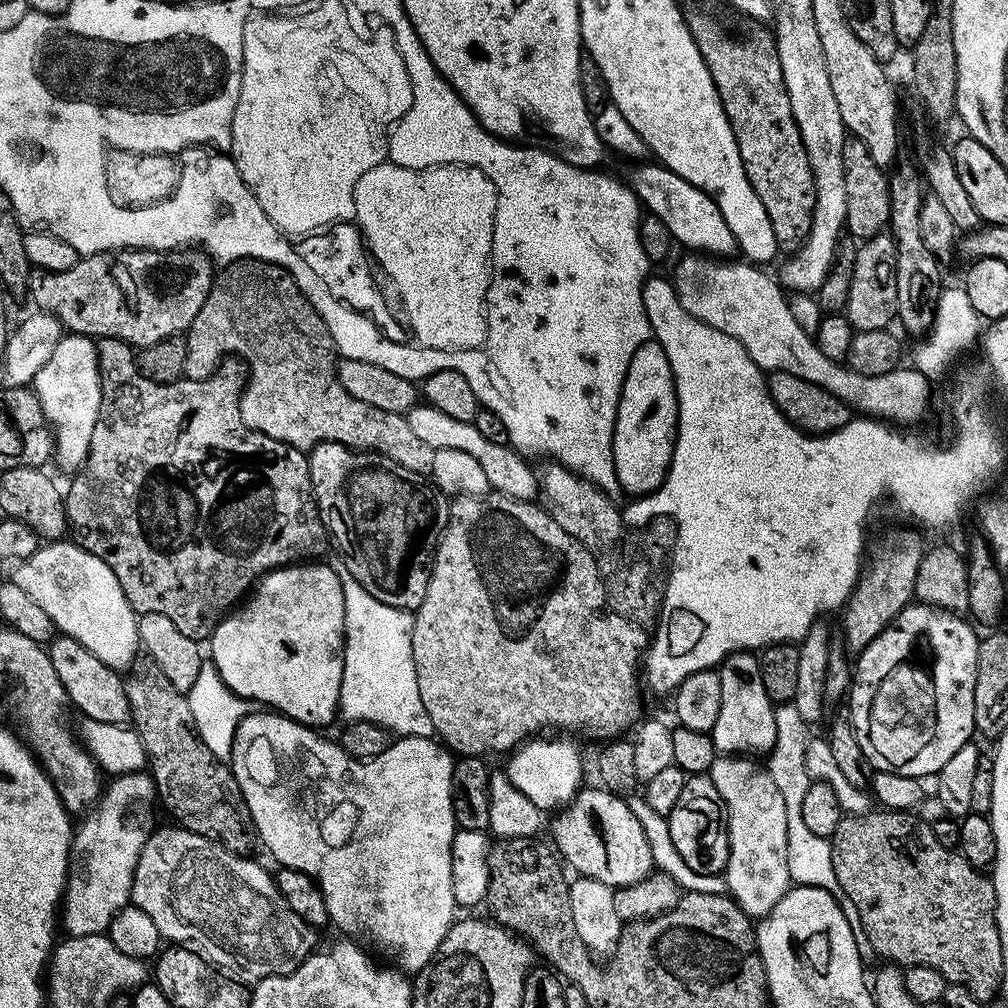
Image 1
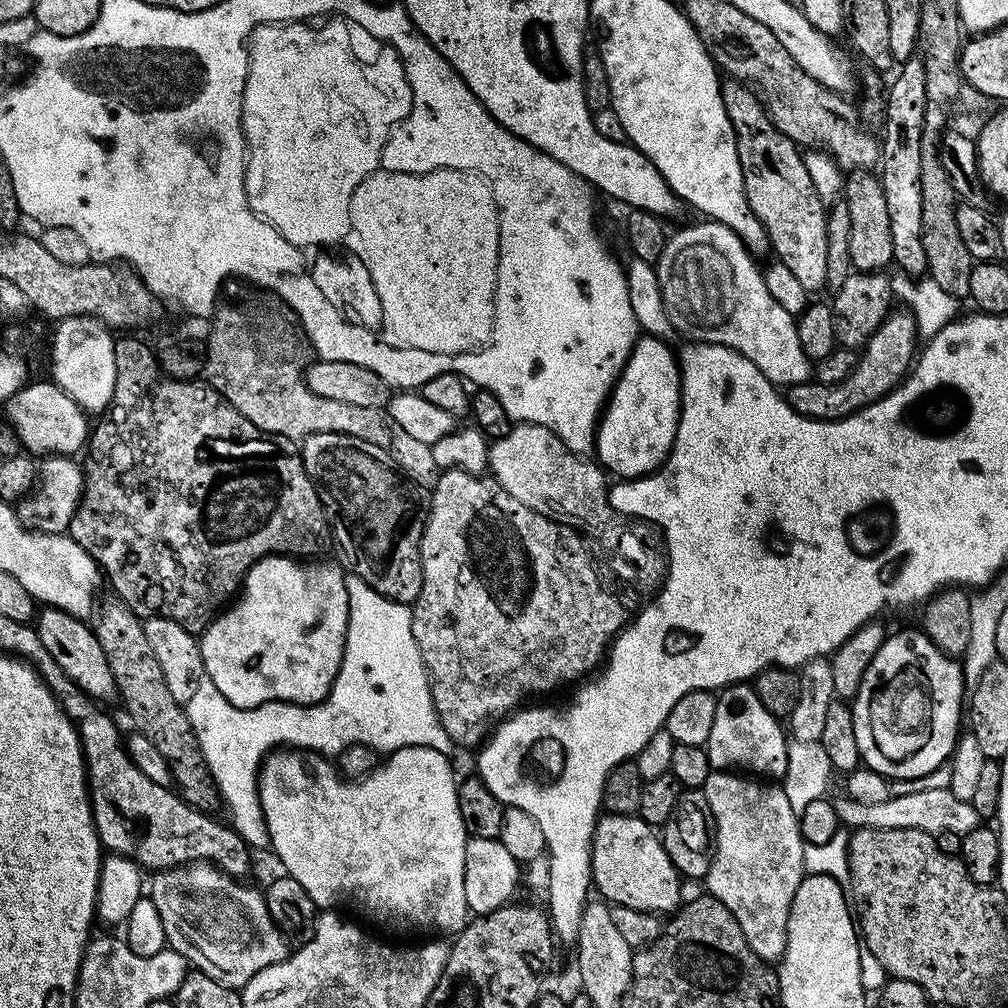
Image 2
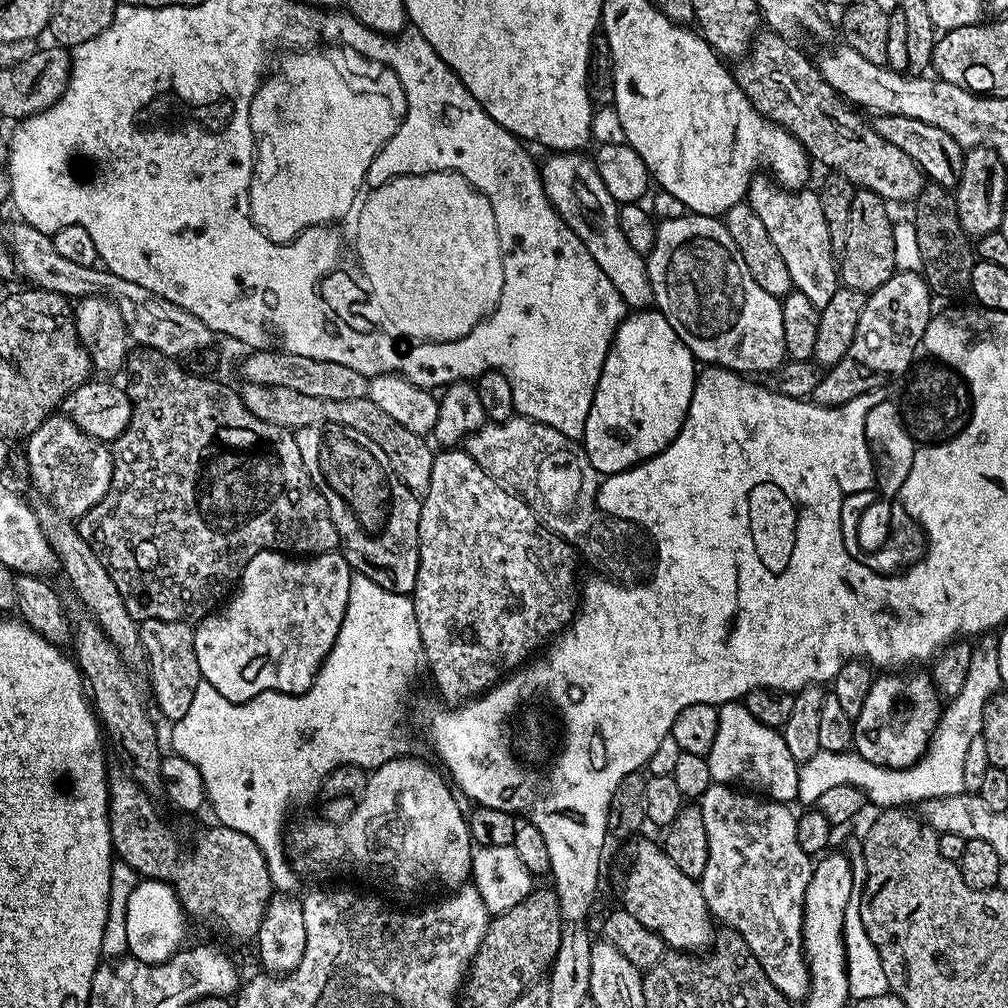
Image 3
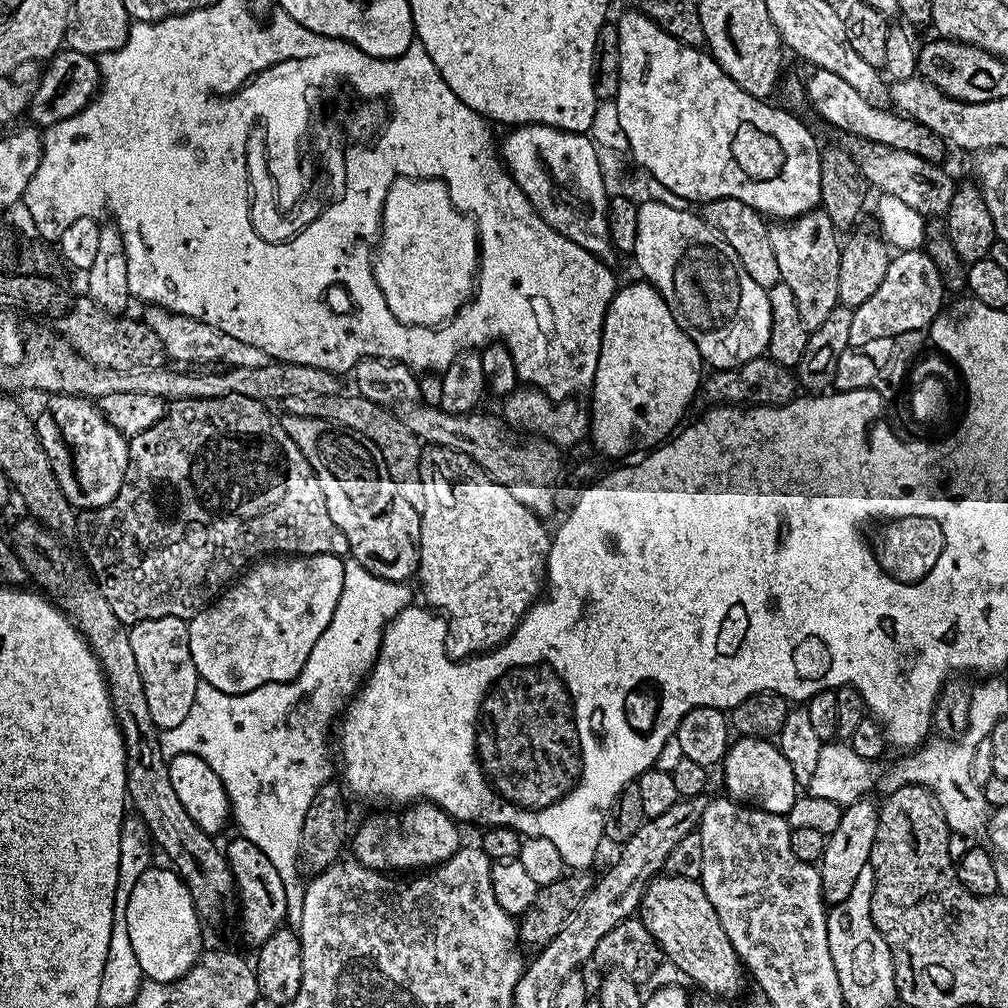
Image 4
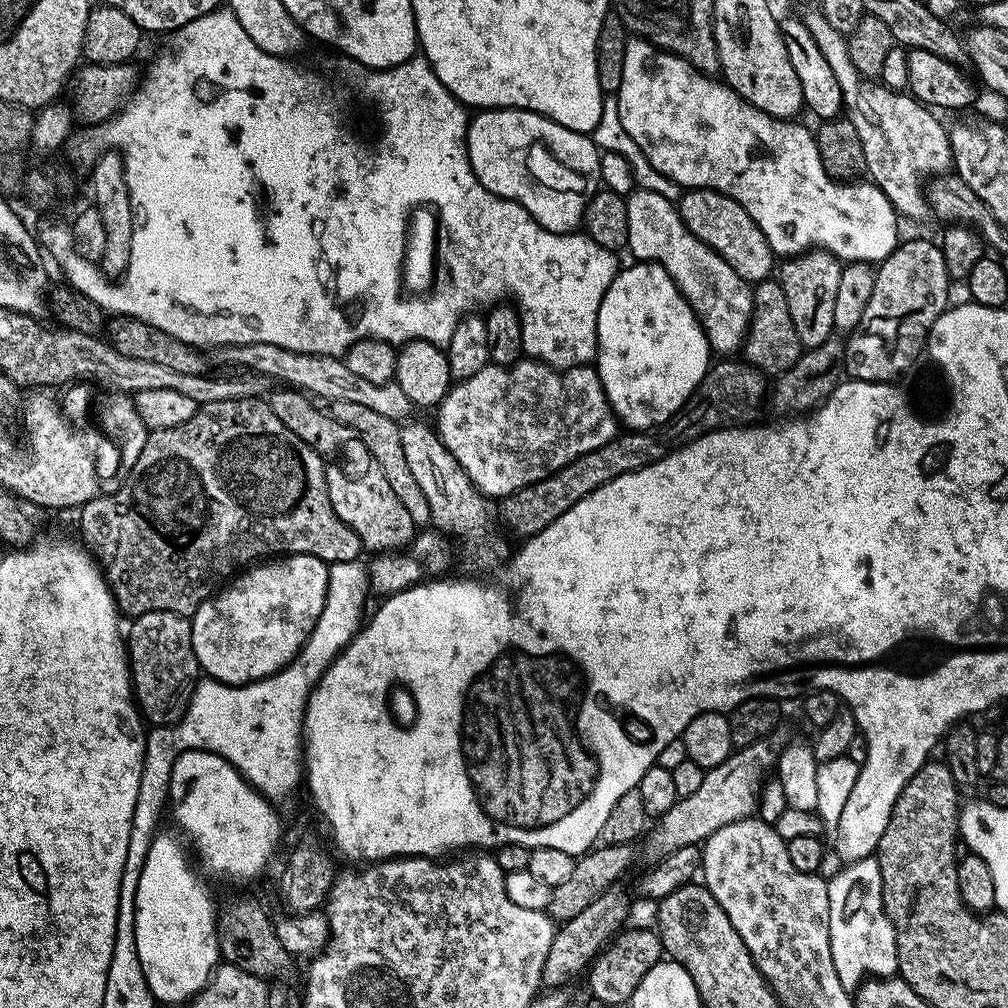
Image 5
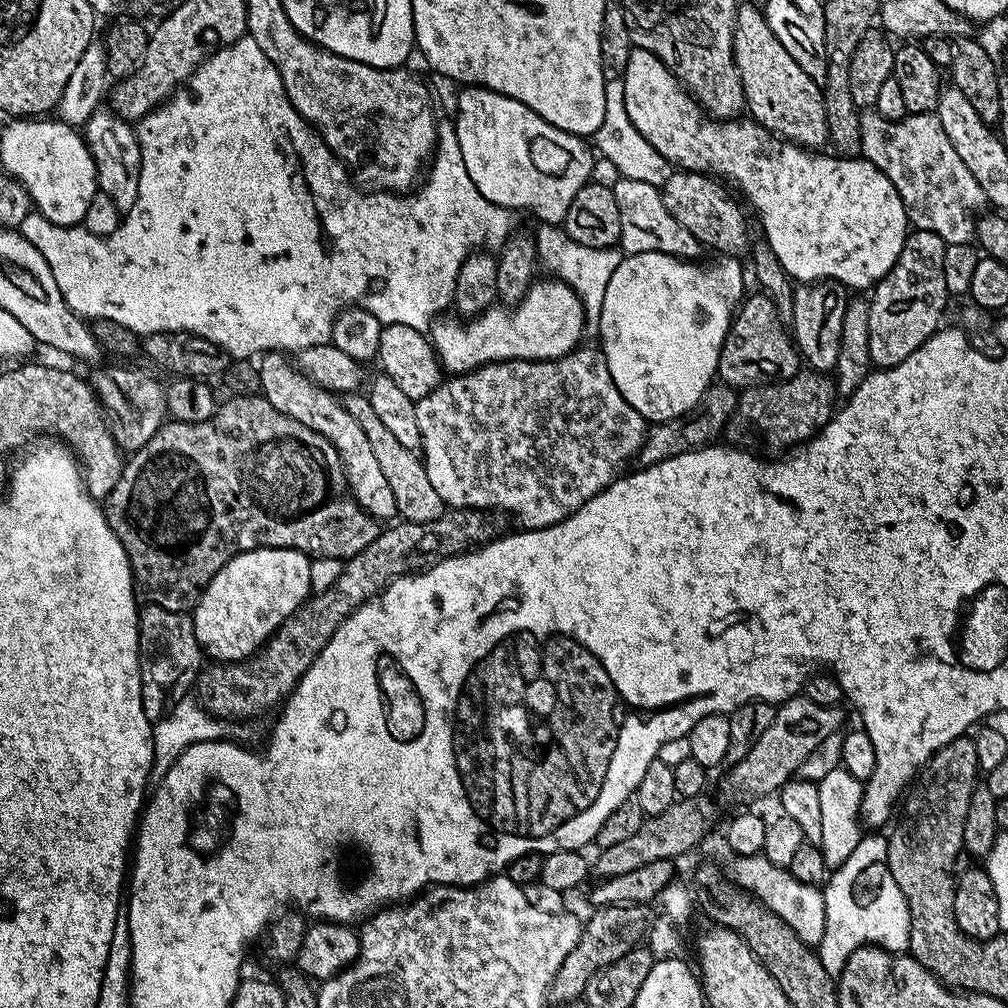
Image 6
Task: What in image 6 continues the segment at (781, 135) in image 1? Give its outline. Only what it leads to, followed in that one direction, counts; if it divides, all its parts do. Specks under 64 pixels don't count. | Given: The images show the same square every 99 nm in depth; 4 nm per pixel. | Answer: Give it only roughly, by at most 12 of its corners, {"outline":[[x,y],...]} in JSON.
{"outline":[[800,282],[790,335],[811,371],[831,373],[849,289]]}

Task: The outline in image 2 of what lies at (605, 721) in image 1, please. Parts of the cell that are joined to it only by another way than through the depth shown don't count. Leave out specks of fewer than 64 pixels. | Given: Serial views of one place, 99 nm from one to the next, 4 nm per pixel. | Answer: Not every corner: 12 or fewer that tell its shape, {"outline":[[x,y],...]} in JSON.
{"outline":[[495,478],[431,485],[411,605],[475,749],[625,627],[589,549]]}

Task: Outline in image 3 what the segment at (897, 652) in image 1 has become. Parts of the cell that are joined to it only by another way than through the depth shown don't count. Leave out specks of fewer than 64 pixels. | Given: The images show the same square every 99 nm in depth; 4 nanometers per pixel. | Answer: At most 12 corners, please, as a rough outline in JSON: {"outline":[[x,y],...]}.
{"outline":[[927,671],[877,675],[854,751],[878,766],[924,757],[942,697]]}

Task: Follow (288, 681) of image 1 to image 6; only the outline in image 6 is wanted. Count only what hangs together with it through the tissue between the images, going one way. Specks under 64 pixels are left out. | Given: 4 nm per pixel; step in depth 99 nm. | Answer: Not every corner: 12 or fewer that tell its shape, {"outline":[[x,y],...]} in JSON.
{"outline":[[306,553],[226,562],[192,616],[203,655],[254,655],[313,595]]}

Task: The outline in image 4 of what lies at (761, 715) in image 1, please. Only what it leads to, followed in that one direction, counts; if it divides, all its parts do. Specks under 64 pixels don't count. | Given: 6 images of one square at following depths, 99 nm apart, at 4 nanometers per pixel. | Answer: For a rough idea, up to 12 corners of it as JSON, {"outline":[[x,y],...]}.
{"outline":[[740,736],[724,755],[729,797],[787,817],[798,785],[779,743]]}

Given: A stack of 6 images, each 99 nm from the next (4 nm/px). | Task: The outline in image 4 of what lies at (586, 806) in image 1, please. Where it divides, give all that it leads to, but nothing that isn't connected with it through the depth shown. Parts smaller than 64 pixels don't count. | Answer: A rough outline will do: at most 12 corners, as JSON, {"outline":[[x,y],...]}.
{"outline":[[653,878],[638,916],[667,963],[732,998],[740,956],[699,880]]}

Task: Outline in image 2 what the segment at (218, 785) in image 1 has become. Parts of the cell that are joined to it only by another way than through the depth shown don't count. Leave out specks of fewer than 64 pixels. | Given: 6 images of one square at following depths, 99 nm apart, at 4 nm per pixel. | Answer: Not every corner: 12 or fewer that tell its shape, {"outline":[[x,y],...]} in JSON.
{"outline":[[112,598],[96,637],[129,718],[194,808],[216,785],[141,617]]}

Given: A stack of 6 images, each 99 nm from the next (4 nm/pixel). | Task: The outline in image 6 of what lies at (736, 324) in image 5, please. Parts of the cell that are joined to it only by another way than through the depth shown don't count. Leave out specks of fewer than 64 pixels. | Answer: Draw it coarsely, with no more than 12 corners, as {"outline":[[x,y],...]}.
{"outline":[[617,179],[619,247],[695,261],[702,245],[661,189]]}

